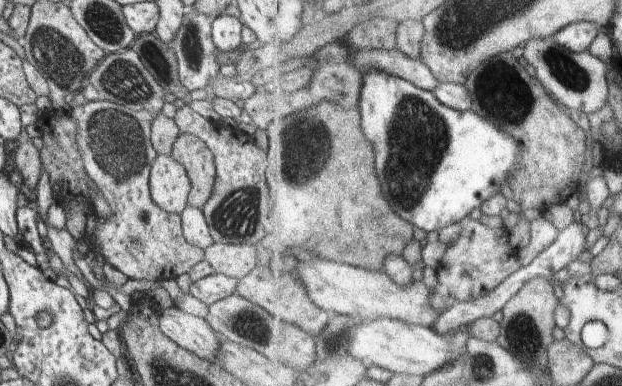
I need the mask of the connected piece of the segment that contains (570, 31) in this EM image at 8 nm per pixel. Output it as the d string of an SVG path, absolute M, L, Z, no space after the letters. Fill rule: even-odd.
M592 21L572 23L551 39L563 47L568 47L571 51L583 53L589 51L589 47L595 43L595 39L601 33L601 27L604 25Z

